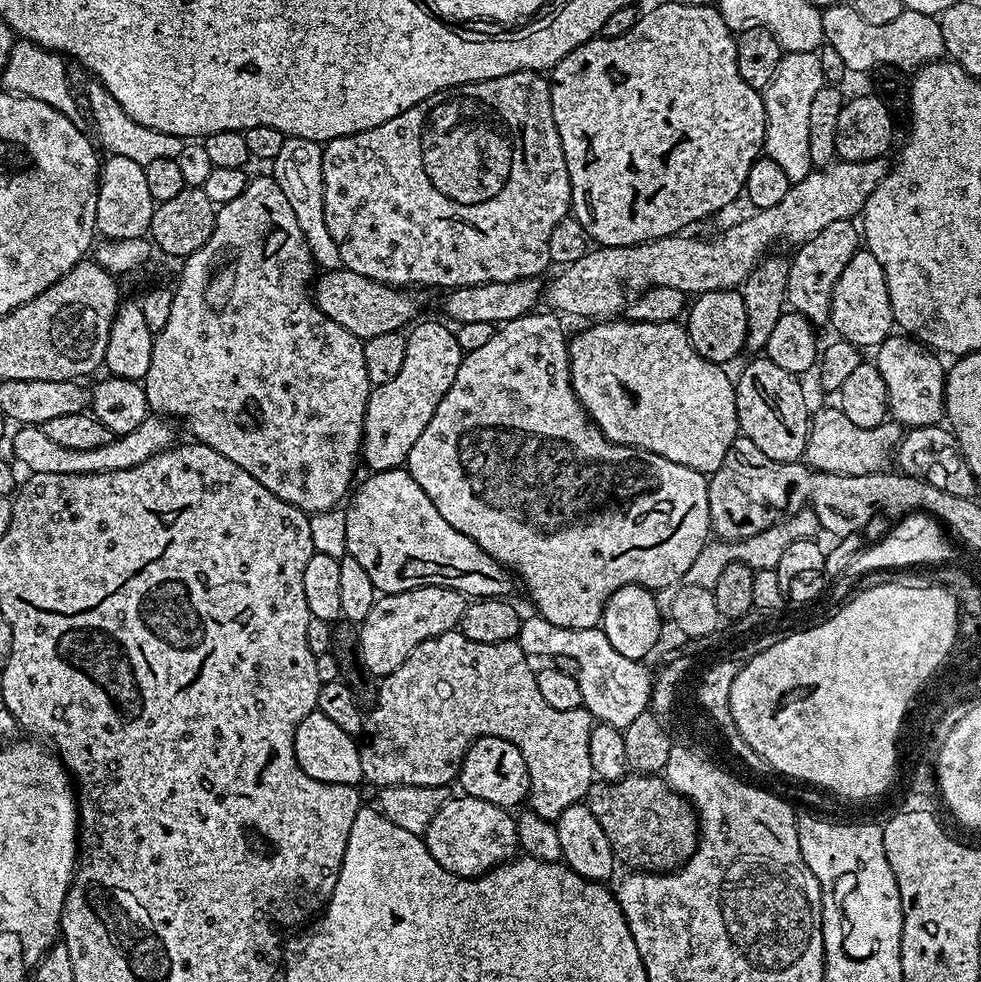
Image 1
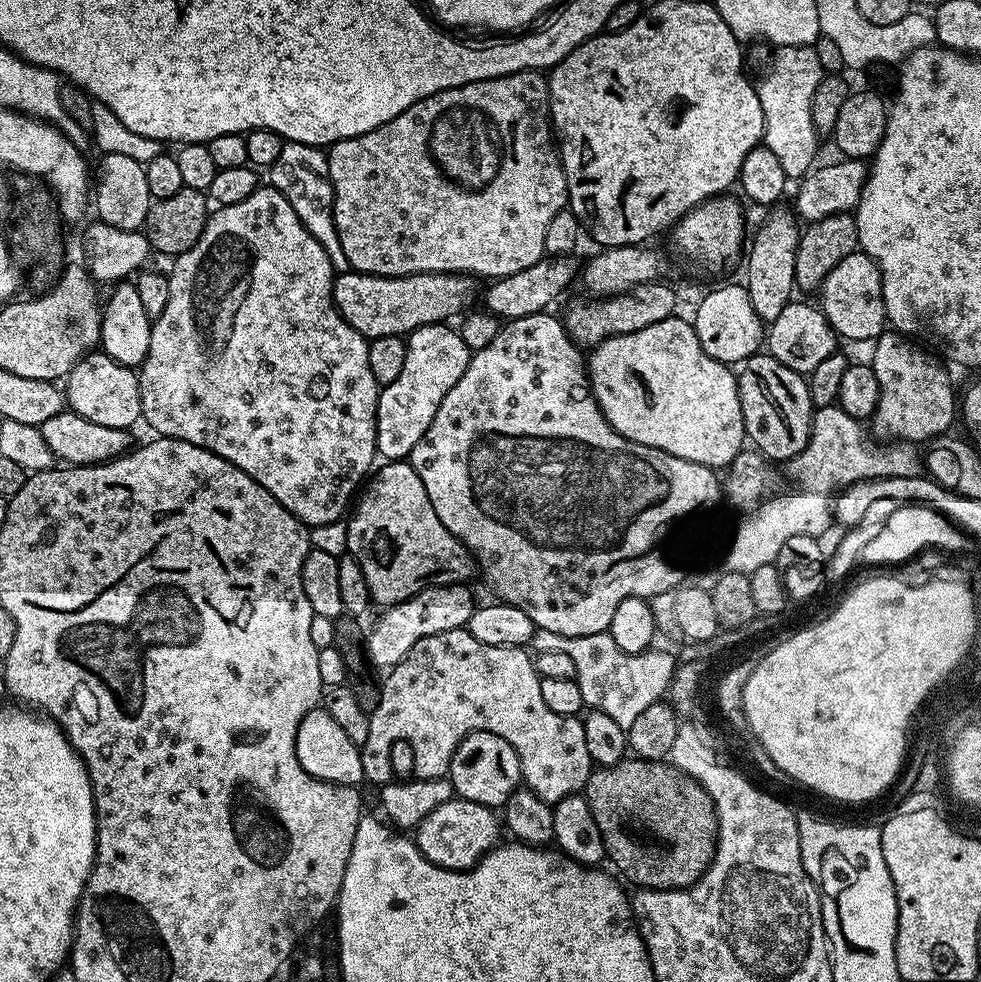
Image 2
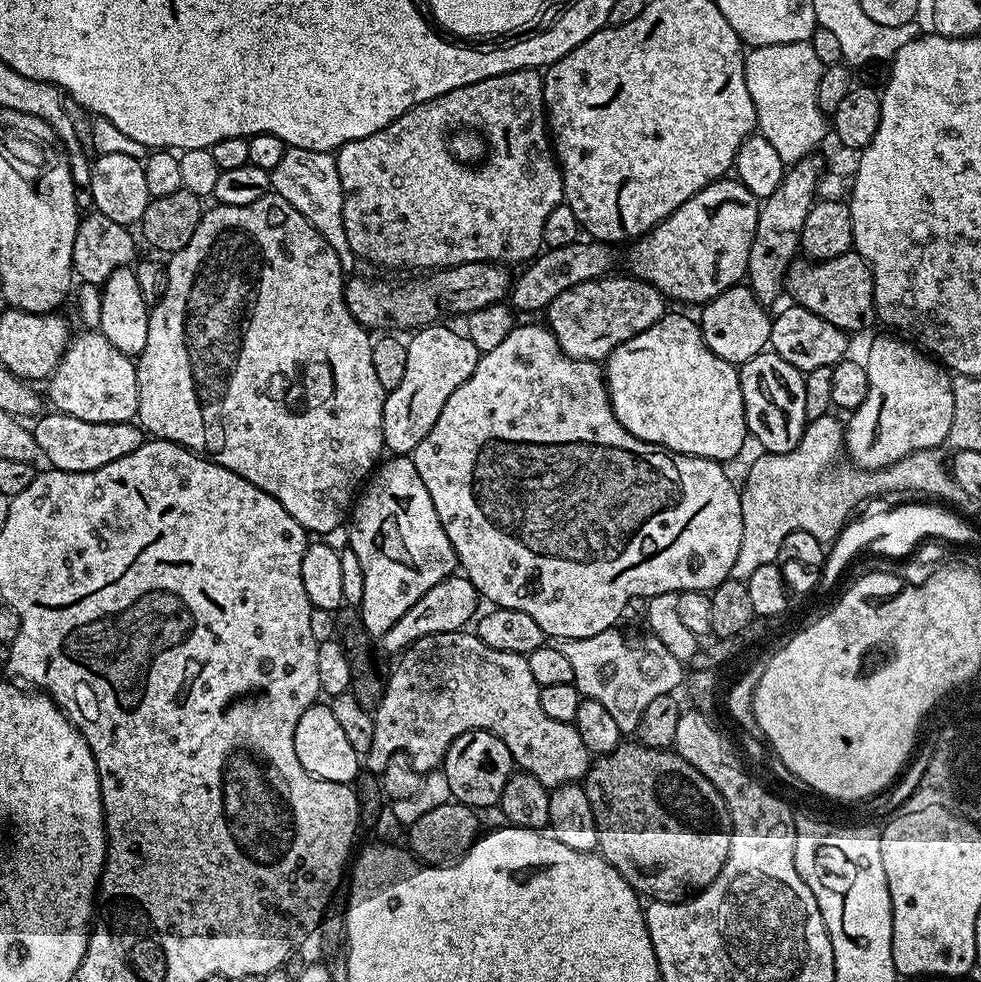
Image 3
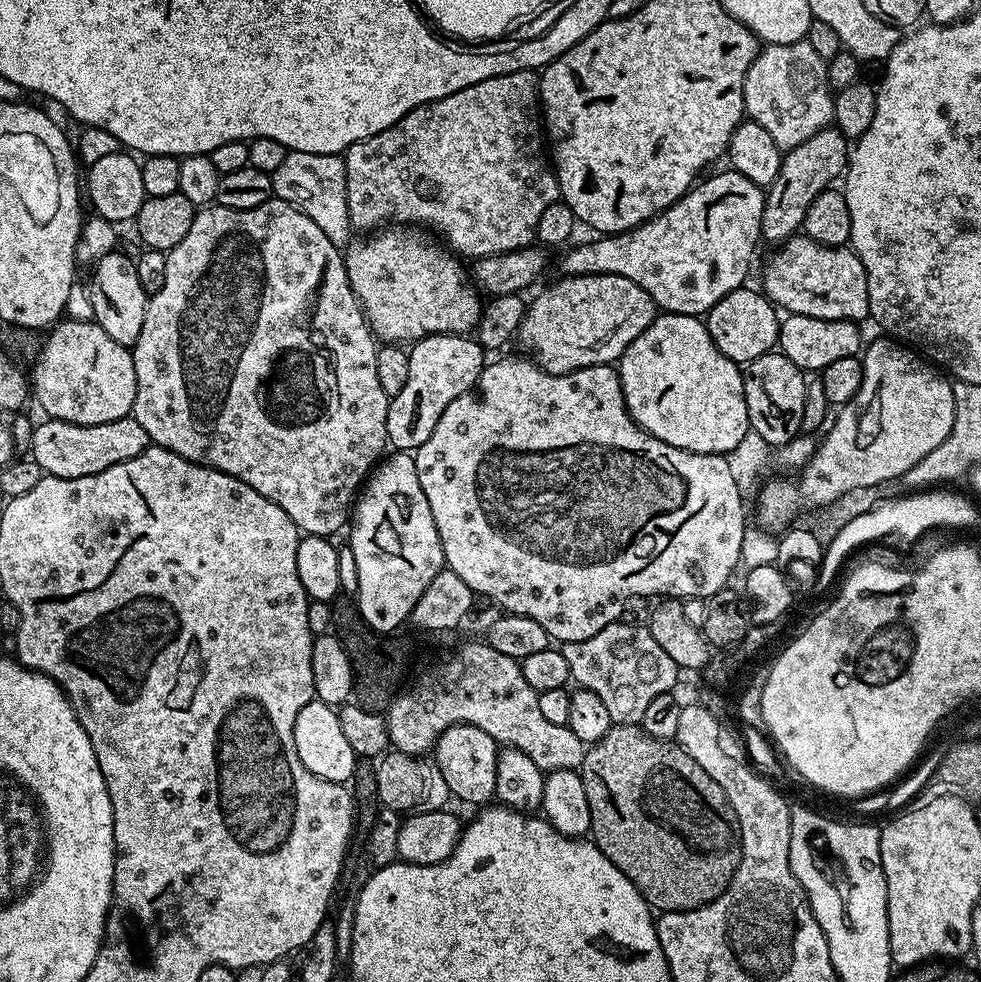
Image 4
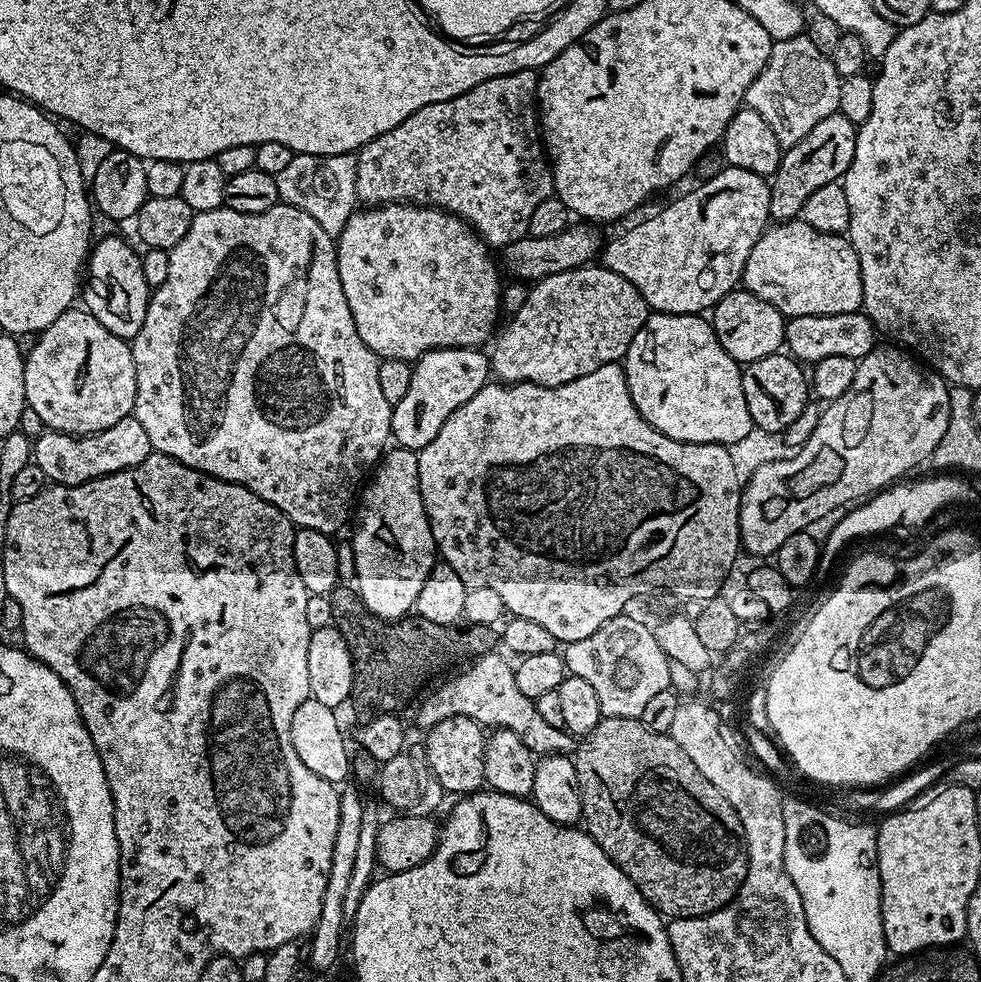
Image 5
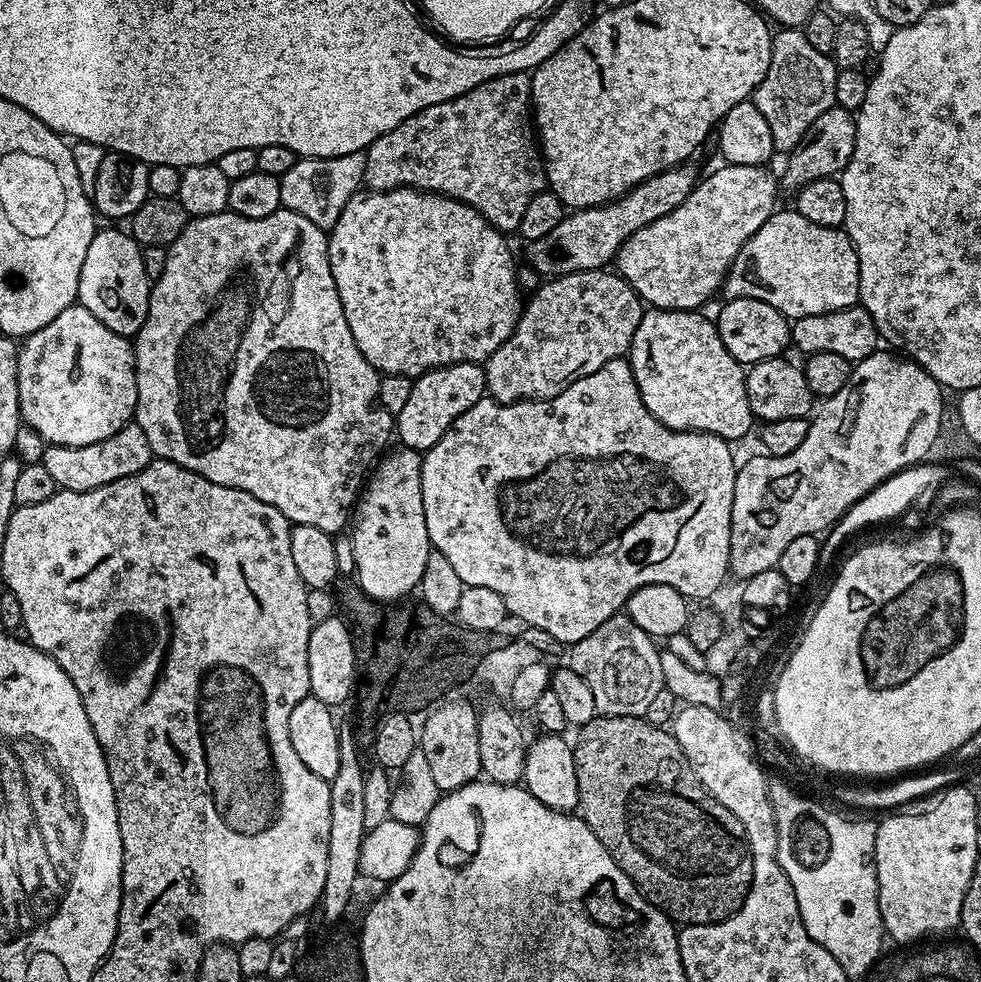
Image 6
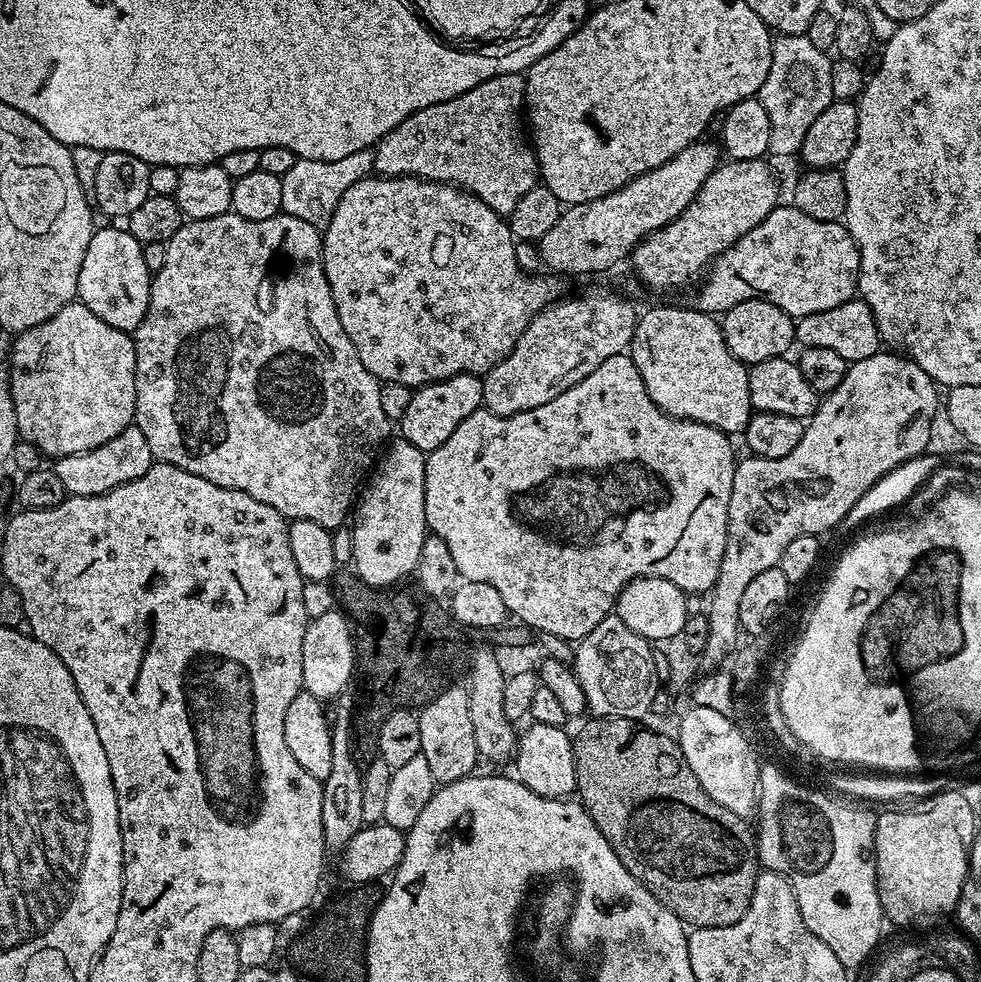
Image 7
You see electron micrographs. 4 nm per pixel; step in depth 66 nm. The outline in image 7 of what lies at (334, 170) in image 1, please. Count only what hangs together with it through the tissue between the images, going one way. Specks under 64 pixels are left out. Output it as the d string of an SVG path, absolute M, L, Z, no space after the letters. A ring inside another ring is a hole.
M518 72L498 74L466 90L464 94L458 94L434 106L421 108L402 122L398 122L394 130L390 130L375 144L372 167L381 176L417 176L419 180L437 180L439 184L454 184L486 202L490 210L507 218L514 206L518 206L522 194L537 187L540 180L536 153L522 123L524 111L524 76Z

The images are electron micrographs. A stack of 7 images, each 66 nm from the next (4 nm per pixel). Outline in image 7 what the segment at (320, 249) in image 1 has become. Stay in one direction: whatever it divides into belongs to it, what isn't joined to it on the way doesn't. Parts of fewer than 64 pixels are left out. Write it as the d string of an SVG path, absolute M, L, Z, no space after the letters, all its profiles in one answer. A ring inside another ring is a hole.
M363 148L354 154L349 154L347 158L338 158L337 160L301 160L297 159L294 166L290 166L287 174L280 177L282 182L282 206L281 213L285 216L302 218L302 222L310 222L310 226L323 230L330 222L338 202L342 202L342 194L354 186L362 177L369 175L373 171L372 167L372 148Z

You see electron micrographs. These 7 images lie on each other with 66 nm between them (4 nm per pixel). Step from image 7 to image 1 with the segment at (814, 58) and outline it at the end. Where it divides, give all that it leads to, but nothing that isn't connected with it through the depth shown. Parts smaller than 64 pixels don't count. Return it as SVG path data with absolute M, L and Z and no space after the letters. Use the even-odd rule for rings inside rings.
M784 52L773 80L762 92L766 110L762 152L784 171L789 182L806 178L814 170L810 162L810 105L814 94L825 84L822 62L816 52Z

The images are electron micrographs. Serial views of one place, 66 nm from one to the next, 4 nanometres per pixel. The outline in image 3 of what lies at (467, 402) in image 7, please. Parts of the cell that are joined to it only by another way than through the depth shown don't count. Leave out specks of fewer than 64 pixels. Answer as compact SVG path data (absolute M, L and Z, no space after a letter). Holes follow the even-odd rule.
M444 322L427 325L413 331L411 336L412 340L407 341L406 378L384 398L384 447L392 454L412 453L418 442L430 434L434 422L438 422L438 414L442 414L442 406L446 406L446 398L474 374L482 355L463 331L455 332Z

